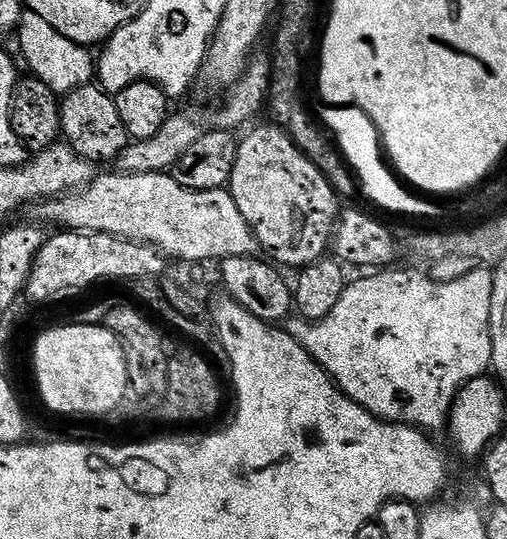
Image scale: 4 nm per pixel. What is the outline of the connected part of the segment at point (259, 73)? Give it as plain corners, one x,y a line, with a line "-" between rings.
261,51
251,56
247,67
241,78
234,85
238,90
238,115
234,111
218,109
214,112
207,111
198,105
186,105
180,111
171,112
165,119
164,125
160,127
159,133
155,137
137,140
129,144
122,153
121,167
129,174
146,174
148,172
165,172
173,168
178,163
180,157
184,155
196,143
200,141
210,131
235,130
238,123
238,117
244,121
248,115
258,112
269,98
271,81
274,74
273,58
269,54
262,54

